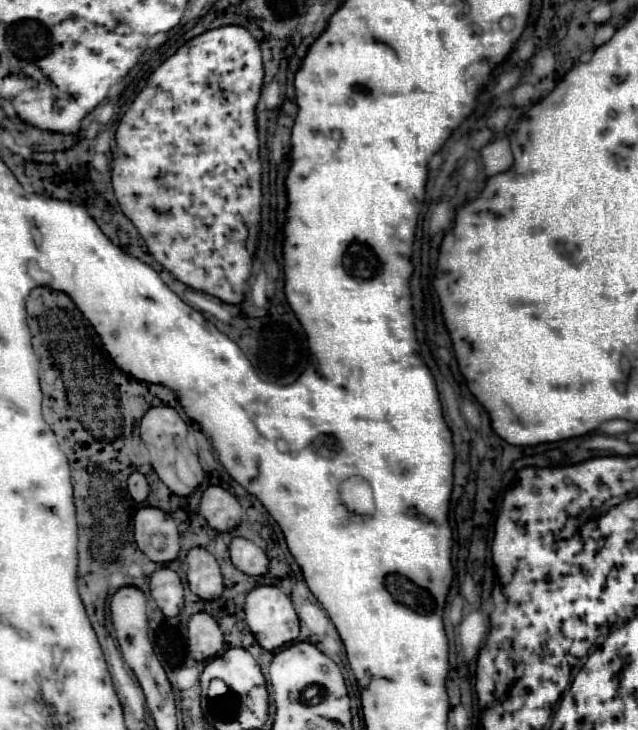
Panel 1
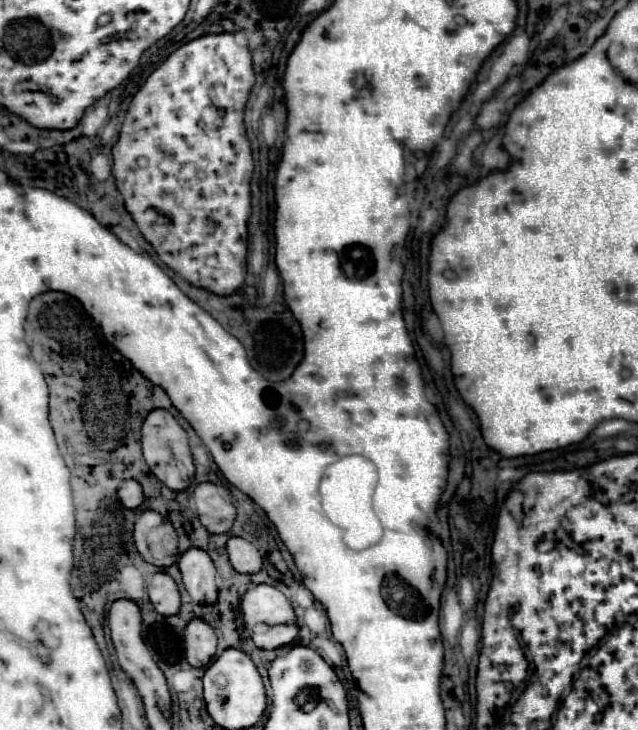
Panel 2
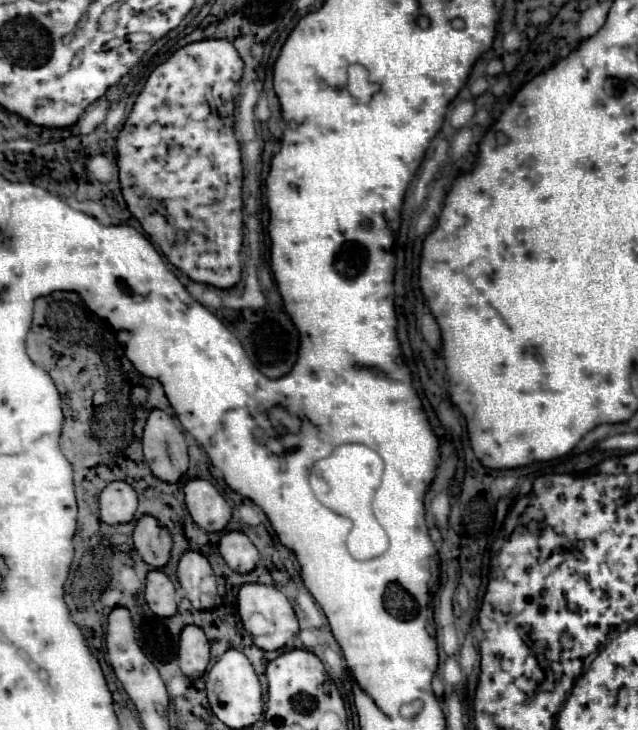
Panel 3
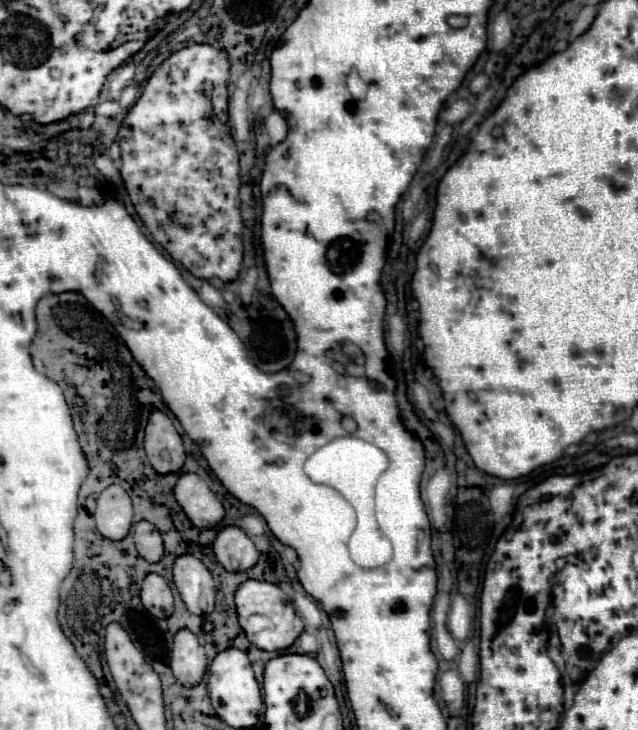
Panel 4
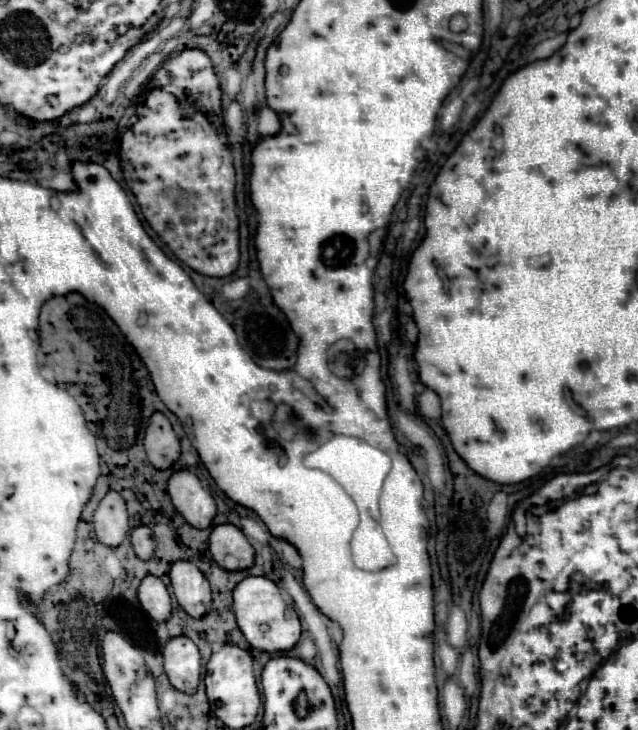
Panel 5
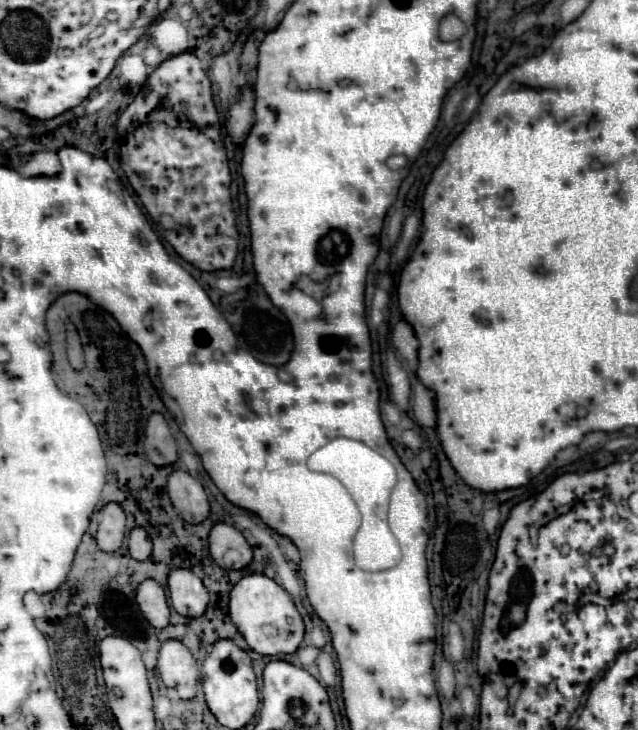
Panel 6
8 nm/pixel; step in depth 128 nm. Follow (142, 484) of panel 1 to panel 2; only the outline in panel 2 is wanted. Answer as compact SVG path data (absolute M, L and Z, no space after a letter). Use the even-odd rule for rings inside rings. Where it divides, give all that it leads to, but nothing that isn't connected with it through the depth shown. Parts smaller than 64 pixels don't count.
M126 480L118 490L118 498L126 508L138 508L144 502L144 492L142 492L140 482Z

